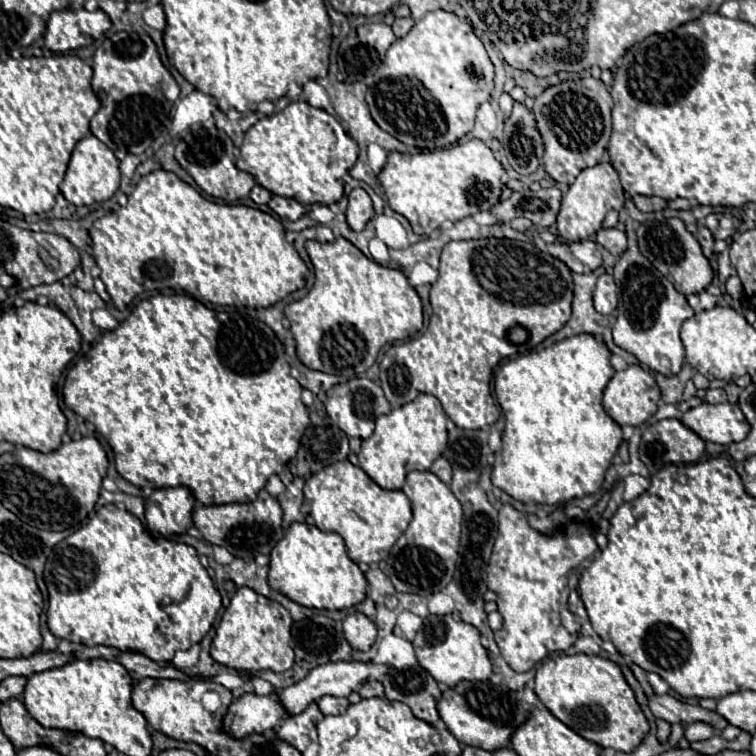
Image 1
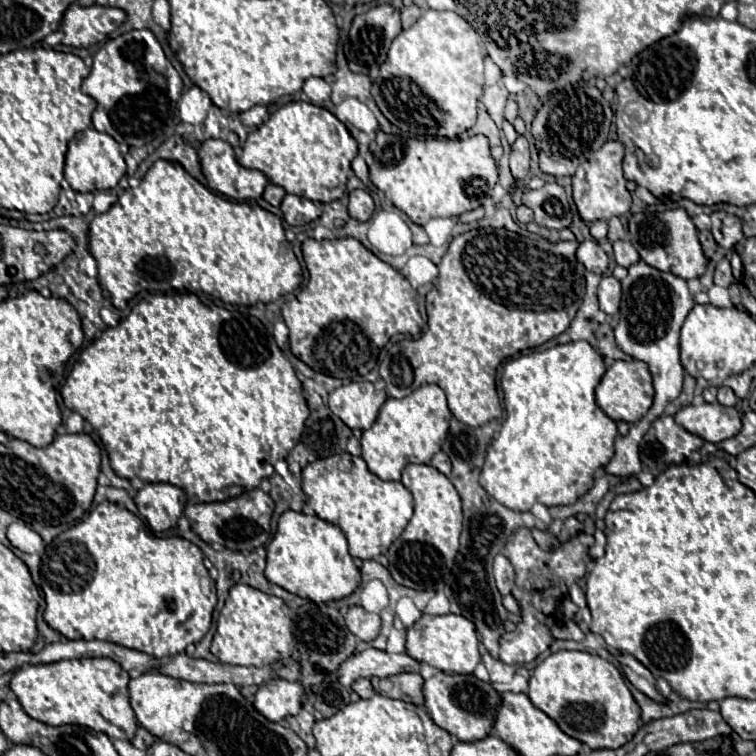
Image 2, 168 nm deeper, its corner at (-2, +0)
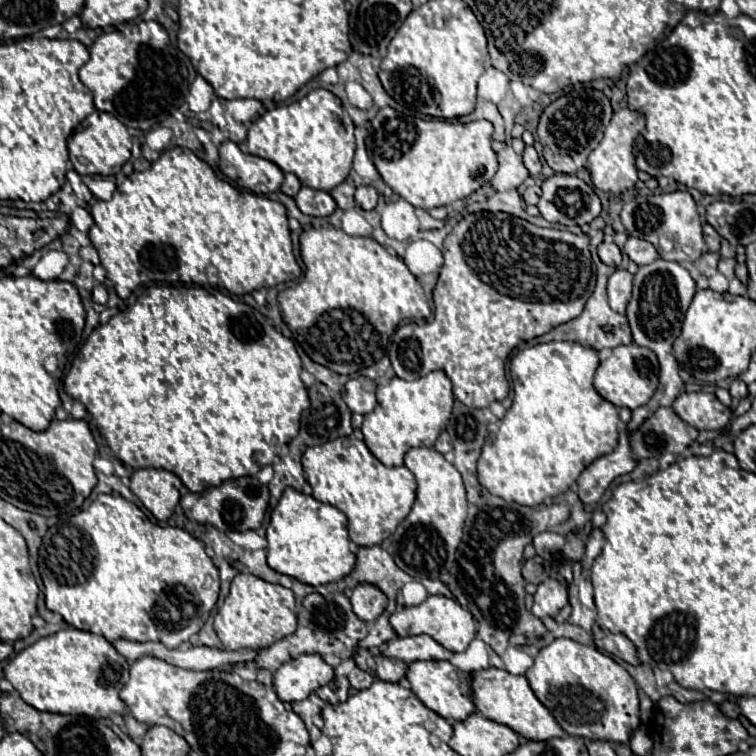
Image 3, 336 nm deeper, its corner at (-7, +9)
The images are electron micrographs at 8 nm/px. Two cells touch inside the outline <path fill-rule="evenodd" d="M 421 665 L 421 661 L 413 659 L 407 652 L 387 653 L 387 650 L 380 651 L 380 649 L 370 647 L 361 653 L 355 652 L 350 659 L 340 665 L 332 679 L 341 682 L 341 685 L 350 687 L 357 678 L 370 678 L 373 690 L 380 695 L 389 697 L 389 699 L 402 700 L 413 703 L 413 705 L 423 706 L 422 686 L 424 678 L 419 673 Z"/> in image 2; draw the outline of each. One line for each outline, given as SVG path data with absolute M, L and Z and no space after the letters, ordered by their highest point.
M370 647L361 653L355 652L340 665L332 679L350 687L357 678L384 678L403 672L419 673L421 665L421 661L413 659L407 652L387 653L387 650Z
M403 672L391 677L372 677L370 682L373 690L384 697L423 706L423 679L420 673Z

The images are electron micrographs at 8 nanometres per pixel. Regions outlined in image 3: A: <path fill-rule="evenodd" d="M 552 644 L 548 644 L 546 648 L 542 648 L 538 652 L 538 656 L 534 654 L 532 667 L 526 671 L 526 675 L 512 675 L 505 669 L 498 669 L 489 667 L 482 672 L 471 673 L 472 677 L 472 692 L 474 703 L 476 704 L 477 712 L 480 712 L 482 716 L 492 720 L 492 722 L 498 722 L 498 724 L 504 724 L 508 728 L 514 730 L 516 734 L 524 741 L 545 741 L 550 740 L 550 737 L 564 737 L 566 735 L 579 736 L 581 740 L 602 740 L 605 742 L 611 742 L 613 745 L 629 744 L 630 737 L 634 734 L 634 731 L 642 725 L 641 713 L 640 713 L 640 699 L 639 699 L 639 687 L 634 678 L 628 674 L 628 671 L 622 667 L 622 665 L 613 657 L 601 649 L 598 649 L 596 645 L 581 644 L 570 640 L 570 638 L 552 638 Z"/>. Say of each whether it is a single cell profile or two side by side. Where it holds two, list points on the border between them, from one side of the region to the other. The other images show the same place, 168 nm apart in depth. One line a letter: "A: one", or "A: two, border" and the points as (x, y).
A: two, border (525, 675), (535, 697), (567, 734)

